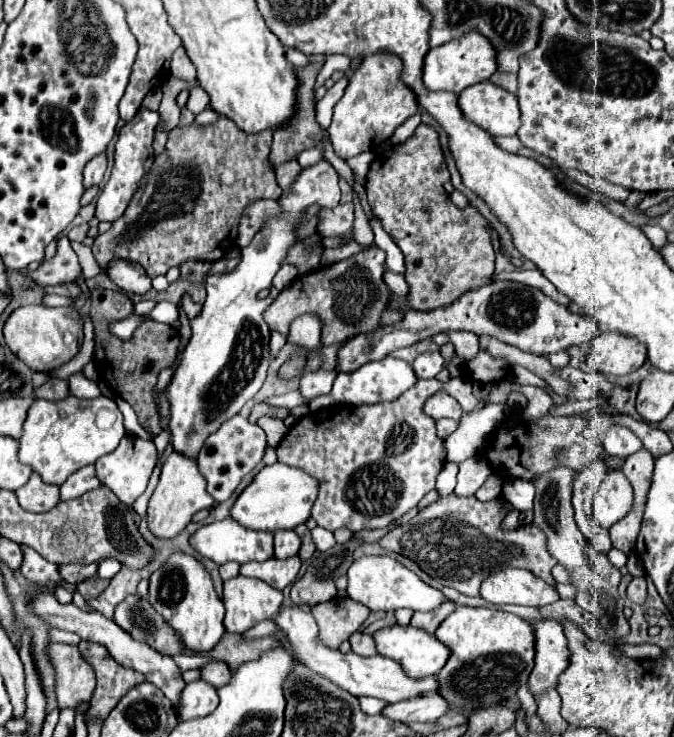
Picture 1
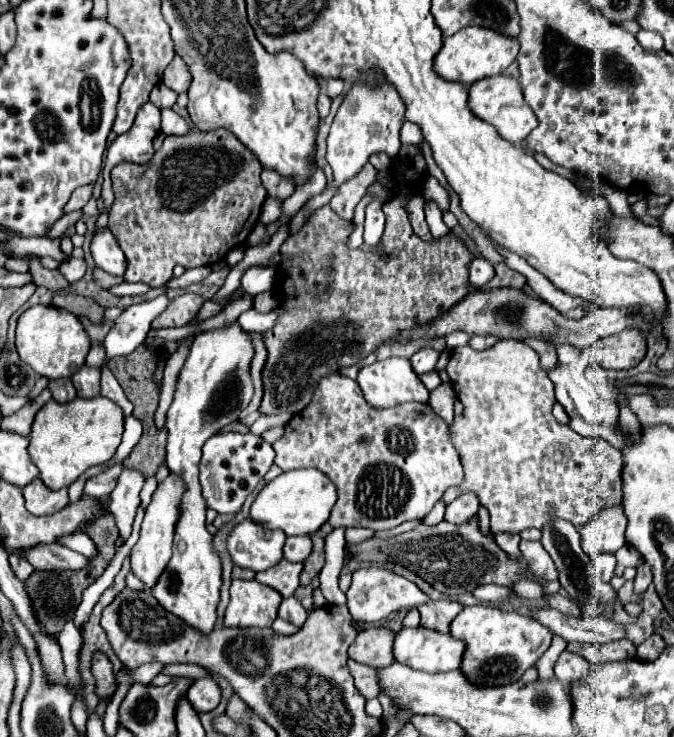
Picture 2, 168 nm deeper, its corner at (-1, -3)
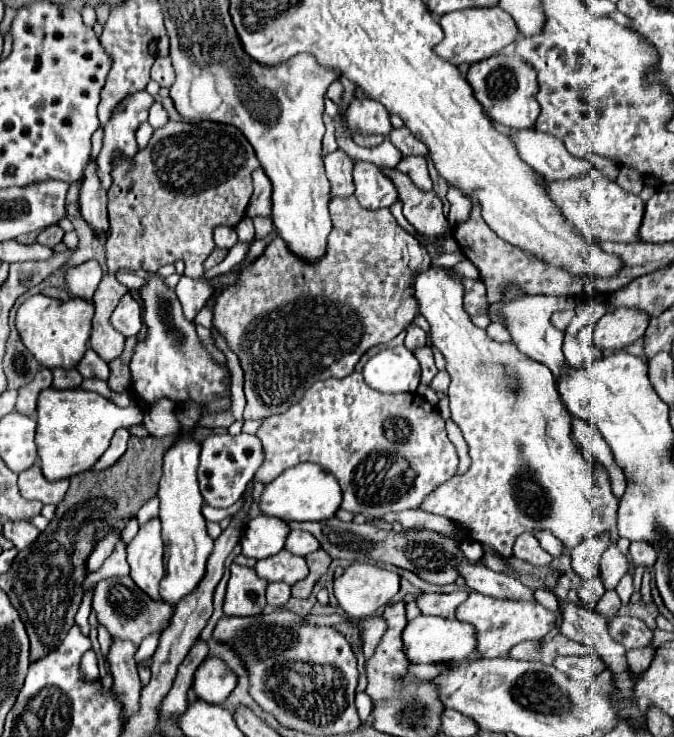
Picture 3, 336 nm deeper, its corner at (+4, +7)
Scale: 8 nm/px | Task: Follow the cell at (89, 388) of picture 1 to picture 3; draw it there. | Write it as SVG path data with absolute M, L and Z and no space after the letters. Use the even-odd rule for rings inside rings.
M87 350L83 360L77 364L77 370L83 374L83 378L99 378L99 380L107 380L109 378L109 364L99 358L99 354L95 350Z

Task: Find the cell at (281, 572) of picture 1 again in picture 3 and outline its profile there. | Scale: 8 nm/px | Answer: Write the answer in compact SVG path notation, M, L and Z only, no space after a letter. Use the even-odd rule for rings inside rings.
M281 550L275 556L259 560L255 570L267 582L285 582L289 586L297 584L299 580L307 578L307 574L309 574L305 558L295 556L295 554L287 552L287 550ZM269 578L275 578L275 580L269 580Z

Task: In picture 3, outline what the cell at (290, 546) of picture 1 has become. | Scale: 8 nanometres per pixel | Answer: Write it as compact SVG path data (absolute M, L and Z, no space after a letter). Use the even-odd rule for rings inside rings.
M291 530L287 536L287 544L285 544L285 550L293 552L297 556L307 556L319 548L321 548L321 544L317 542L317 538L313 538L313 534L309 534L305 530Z

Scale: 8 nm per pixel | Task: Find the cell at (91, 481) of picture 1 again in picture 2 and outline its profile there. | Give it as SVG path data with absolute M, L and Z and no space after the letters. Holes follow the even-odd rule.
M120 464L112 466L110 470L106 470L106 472L98 474L98 476L88 478L86 484L84 484L84 496L106 498L114 490L114 480L116 480L118 474L120 474Z

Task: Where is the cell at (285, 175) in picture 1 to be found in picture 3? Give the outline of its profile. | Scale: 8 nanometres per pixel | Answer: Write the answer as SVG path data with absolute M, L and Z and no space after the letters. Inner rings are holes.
M253 218L253 222L255 222L255 232L257 232L255 240L265 238L265 236L269 236L269 234L273 232L273 222L271 222L271 218Z

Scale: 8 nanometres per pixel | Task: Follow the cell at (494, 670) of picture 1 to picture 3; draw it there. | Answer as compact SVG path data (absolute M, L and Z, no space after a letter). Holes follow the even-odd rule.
M471 592L469 598L457 608L457 620L469 622L477 628L477 654L485 658L507 658L509 650L525 640L541 640L555 628L555 614L539 602L529 600L497 600Z

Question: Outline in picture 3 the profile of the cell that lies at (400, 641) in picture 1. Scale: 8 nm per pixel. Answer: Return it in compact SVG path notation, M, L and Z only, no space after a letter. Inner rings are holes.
M419 616L403 630L405 654L413 664L437 664L437 662L461 662L475 654L477 638L475 628L461 620L447 620L437 616Z

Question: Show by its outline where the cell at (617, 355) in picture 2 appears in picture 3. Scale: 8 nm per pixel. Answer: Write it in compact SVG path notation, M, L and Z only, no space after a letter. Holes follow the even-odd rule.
M617 308L607 312L593 332L595 346L603 350L623 350L639 340L649 326L649 316L633 308Z

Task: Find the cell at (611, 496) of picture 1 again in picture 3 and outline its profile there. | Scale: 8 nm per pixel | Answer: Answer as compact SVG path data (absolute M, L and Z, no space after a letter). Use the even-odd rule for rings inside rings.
M595 536L583 540L577 548L571 550L571 568L581 580L591 580L599 576L599 560L603 550L609 546L607 536Z

